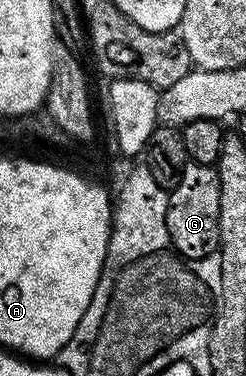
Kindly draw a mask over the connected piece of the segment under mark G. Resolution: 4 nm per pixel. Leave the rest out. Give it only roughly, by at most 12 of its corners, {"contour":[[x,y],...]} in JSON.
{"contour":[[187,162],[169,192],[170,245],[184,258],[217,252],[220,181]]}

